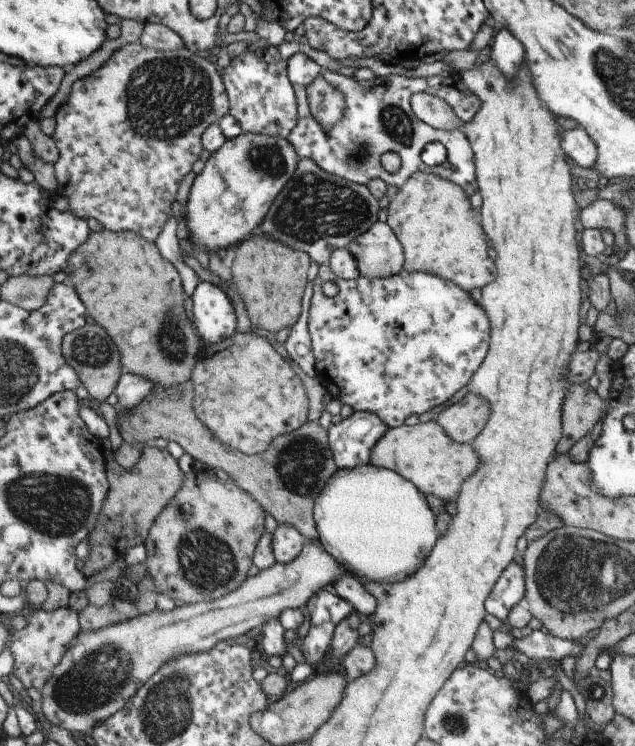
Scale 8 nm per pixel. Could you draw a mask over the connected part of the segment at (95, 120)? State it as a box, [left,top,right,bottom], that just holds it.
[52,41,229,241]

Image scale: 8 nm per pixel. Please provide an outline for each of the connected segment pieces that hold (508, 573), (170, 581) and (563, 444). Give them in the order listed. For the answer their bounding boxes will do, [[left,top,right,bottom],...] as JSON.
[[485,557,525,620],[144,469,265,605],[556,382,603,454]]

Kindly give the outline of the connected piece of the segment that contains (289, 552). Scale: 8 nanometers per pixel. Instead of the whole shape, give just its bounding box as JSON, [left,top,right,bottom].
[272,523,306,563]

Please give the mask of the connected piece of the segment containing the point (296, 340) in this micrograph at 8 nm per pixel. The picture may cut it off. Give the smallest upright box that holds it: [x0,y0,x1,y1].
[284,310,316,378]

